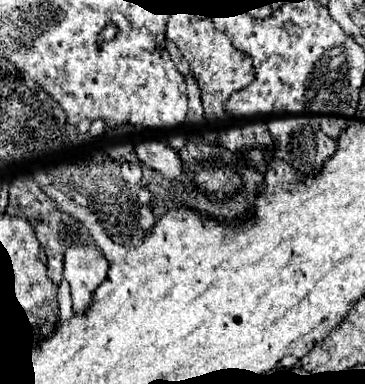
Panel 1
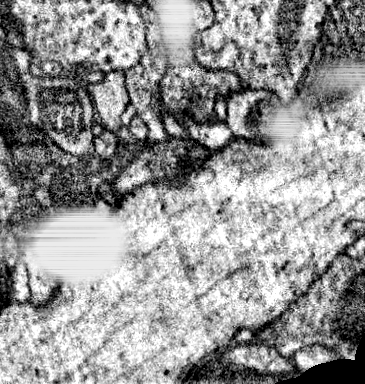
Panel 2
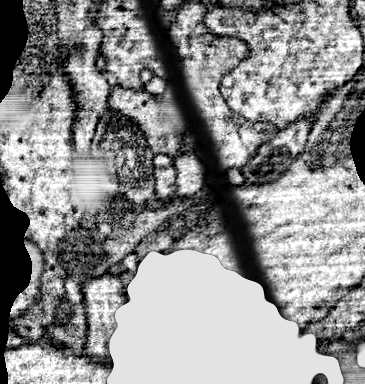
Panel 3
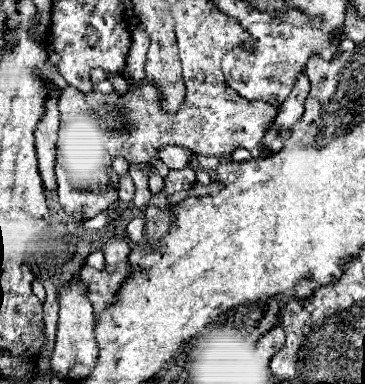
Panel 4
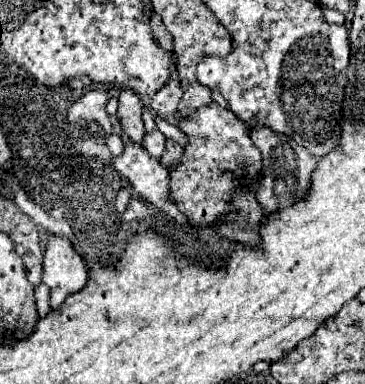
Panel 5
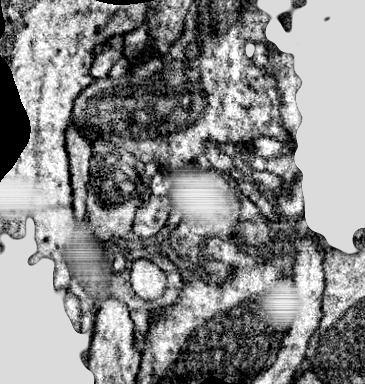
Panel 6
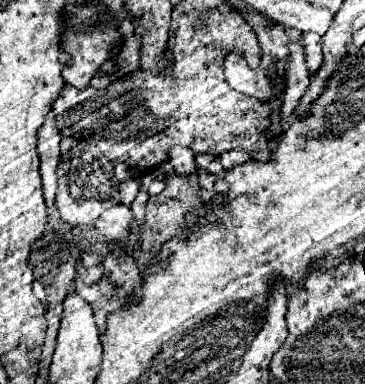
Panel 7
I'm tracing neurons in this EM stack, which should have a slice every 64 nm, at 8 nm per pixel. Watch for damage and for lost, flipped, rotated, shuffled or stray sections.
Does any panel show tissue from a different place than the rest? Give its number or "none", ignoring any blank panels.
none

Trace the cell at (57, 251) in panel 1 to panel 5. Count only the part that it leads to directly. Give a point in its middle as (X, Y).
(6, 216)

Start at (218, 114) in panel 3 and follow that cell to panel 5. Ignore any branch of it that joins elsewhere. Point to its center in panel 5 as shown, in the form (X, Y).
(197, 35)

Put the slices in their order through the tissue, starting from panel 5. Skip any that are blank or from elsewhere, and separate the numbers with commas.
5, 1, 2, 3, 4, 7, 6

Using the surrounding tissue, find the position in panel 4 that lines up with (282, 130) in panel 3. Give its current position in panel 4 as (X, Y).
(283, 109)

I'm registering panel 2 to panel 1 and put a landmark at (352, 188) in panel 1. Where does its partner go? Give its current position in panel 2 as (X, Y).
(311, 171)

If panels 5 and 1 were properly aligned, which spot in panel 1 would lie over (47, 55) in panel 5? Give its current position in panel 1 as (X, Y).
(66, 87)

